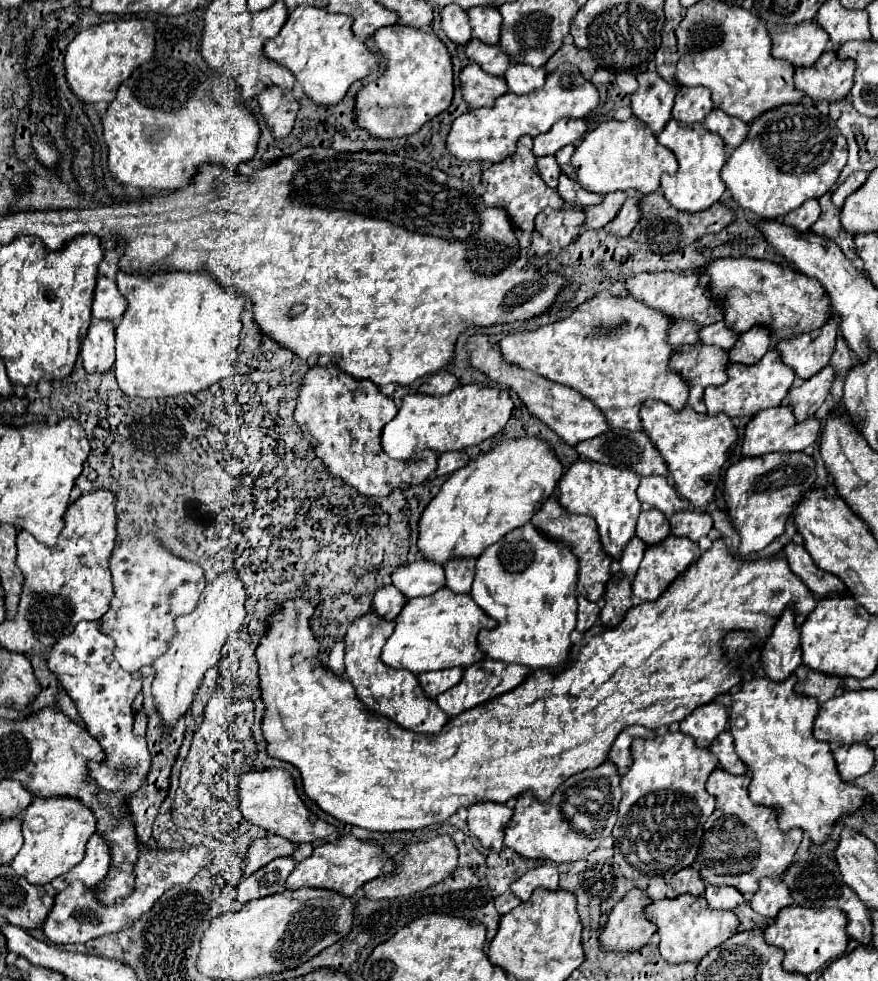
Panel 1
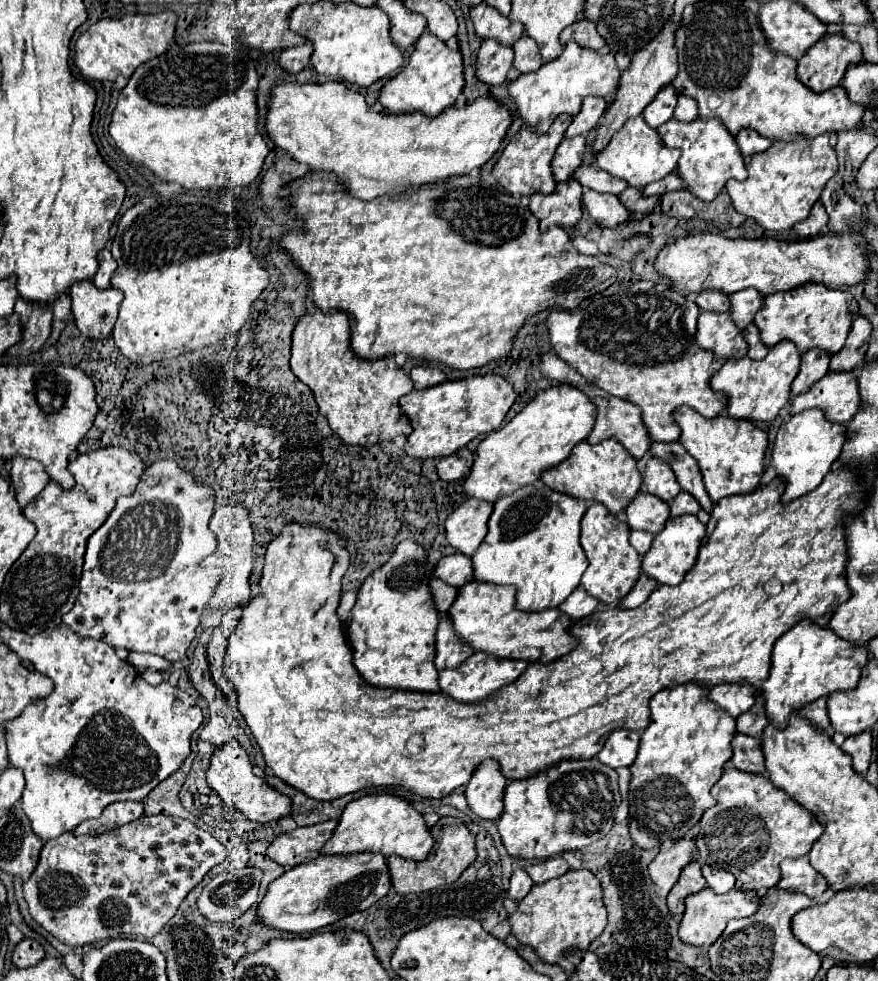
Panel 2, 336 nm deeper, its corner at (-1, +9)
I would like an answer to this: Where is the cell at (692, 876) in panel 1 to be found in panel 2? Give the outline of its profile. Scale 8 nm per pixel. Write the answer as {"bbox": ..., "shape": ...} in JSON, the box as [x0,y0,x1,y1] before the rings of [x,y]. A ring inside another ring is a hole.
{"bbox":[667,861,707,913],"shape":[[[691,861],[683,871],[681,871],[681,877],[679,881],[673,885],[673,889],[669,891],[667,895],[667,905],[669,905],[669,911],[671,913],[683,913],[685,905],[683,905],[683,899],[689,895],[689,893],[697,893],[701,889],[707,887],[707,881],[705,877],[701,875],[701,865],[699,861]]]}

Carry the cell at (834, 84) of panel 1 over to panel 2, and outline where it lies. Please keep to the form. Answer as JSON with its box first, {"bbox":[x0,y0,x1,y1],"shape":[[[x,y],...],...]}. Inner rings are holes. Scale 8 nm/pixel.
{"bbox":[797,33,861,93],"shape":[[[827,33],[799,59],[797,77],[805,87],[821,93],[837,87],[847,71],[847,65],[859,61],[861,47],[857,43],[839,33]]]}

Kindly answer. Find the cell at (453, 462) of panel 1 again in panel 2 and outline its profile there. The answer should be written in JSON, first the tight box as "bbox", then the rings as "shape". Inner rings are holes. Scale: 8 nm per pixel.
{"bbox":[437,447,473,481],"shape":[[[463,447],[457,453],[453,453],[453,455],[445,457],[445,459],[439,459],[439,463],[437,463],[437,475],[443,481],[463,479],[469,473],[471,463],[473,463],[473,453],[467,447]]]}

